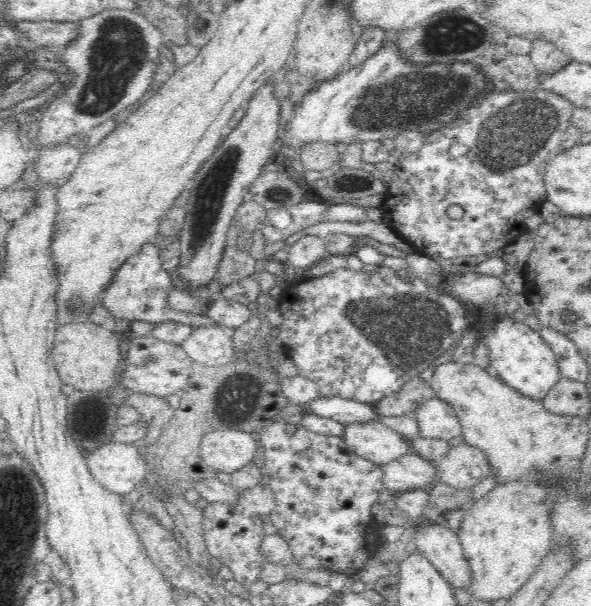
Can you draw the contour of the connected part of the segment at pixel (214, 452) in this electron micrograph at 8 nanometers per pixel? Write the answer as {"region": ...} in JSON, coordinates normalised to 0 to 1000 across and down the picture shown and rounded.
{"region":[[[387,706],[387,710],[362,710],[343,719],[342,738],[338,751],[342,752],[342,764],[354,769],[357,776],[364,779],[382,779],[384,782],[394,782],[401,776],[408,776],[411,769],[425,766],[428,756],[438,759],[440,749],[435,749],[435,723],[425,723],[421,713],[408,713],[408,710],[398,710],[398,706]]]}

